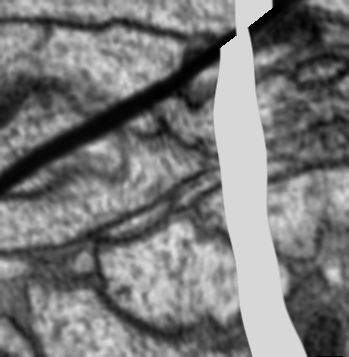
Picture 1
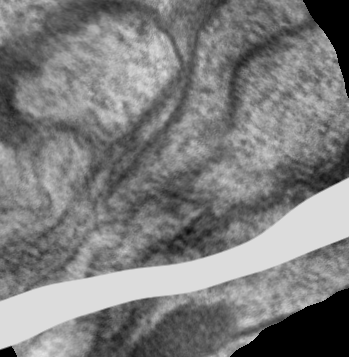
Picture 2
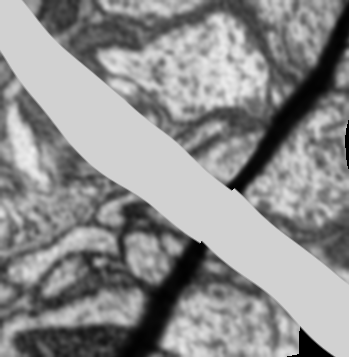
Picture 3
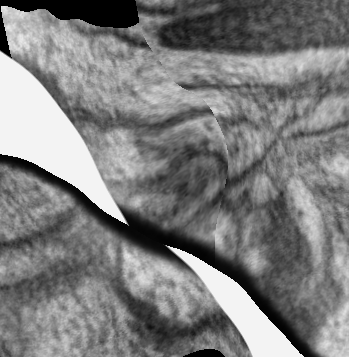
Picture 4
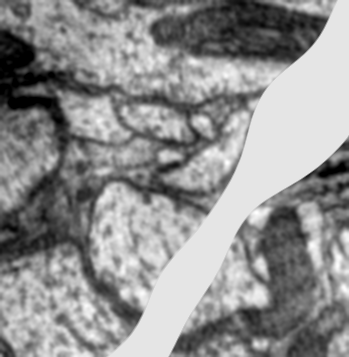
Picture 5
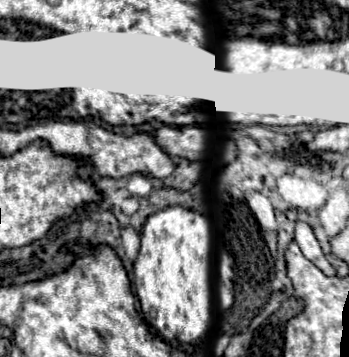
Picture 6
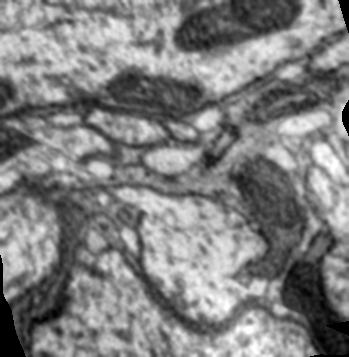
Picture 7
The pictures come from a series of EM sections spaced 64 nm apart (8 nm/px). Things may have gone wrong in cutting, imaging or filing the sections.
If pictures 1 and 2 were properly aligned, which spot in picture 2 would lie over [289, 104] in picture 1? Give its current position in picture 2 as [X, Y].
[107, 263]

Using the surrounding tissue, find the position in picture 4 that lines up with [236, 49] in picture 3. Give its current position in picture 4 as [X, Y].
[166, 295]

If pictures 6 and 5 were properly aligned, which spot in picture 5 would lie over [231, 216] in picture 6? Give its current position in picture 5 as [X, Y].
[271, 216]

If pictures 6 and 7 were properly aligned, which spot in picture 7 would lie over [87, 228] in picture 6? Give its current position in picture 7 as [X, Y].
[95, 241]

